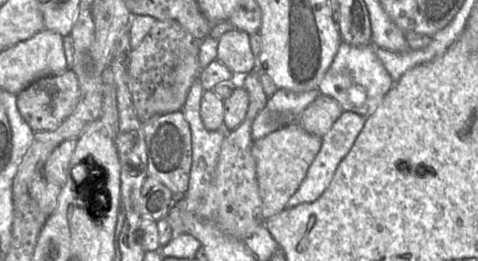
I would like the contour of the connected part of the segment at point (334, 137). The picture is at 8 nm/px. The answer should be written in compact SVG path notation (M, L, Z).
M343 111L341 113L340 117L334 122L330 130L322 137L319 152L308 168L306 176L299 188L286 203L286 208L295 207L302 203L311 203L323 194L330 185L336 168L350 151L356 138L364 127L365 122L366 117L360 116L353 111Z

